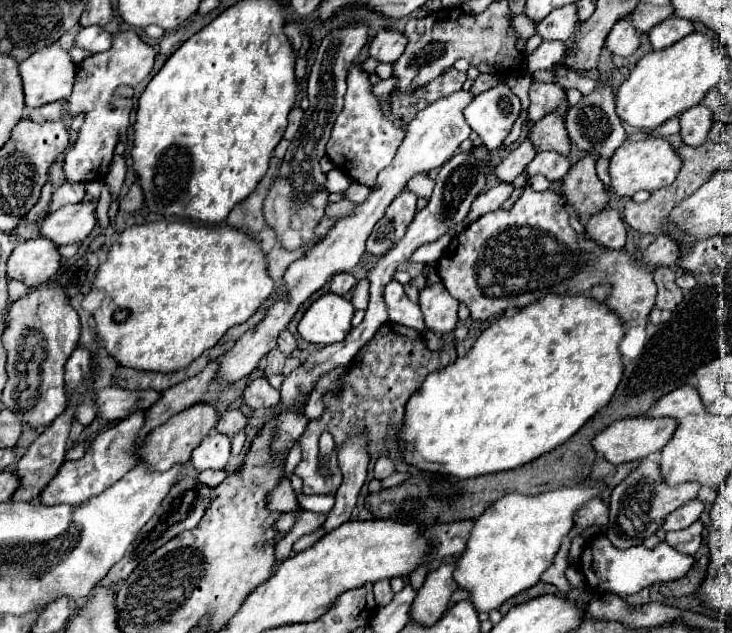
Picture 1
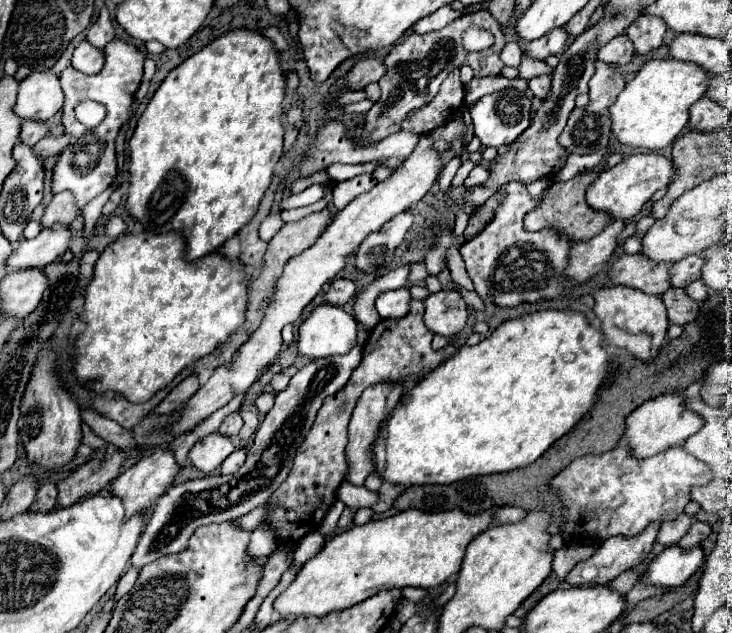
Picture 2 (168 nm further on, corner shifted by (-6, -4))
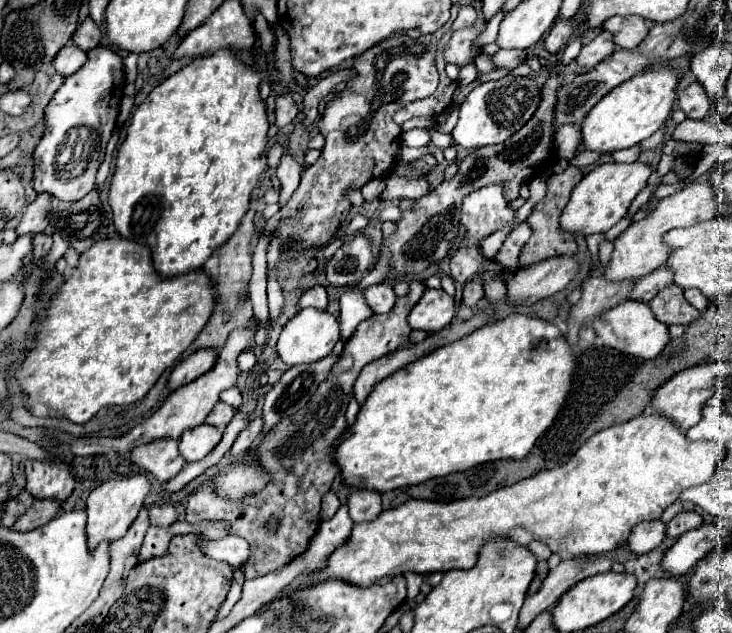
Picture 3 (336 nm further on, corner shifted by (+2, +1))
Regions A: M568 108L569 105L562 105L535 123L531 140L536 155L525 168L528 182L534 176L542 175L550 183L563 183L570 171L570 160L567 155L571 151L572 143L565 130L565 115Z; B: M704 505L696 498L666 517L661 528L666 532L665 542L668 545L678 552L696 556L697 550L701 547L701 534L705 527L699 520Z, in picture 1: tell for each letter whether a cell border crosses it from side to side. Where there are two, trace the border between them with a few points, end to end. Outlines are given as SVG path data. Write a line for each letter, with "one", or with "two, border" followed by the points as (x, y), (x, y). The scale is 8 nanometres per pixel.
A: two, border (536, 153), (540, 150), (554, 149), (566, 155)
B: two, border (698, 519), (682, 529), (670, 530), (666, 533)

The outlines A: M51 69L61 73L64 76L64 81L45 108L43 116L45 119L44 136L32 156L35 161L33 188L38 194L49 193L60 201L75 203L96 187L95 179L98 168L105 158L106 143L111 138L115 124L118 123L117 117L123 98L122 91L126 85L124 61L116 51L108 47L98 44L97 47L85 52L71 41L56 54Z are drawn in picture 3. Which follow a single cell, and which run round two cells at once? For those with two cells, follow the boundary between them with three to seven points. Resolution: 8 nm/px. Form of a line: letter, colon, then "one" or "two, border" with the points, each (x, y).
A: two, border (87, 52), (85, 62), (64, 78)

